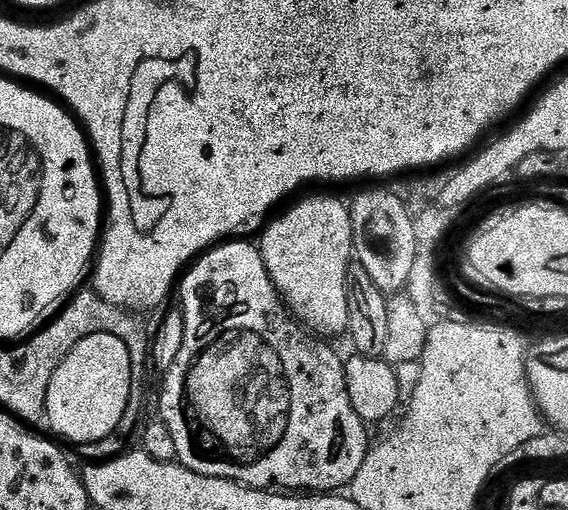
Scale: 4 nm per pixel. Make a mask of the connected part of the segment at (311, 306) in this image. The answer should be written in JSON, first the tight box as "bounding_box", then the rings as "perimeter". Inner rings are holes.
{"bounding_box":[258,196,354,337],"perimeter":[[[332,196],[299,200],[289,212],[281,211],[263,229],[258,247],[272,284],[290,305],[291,315],[321,337],[343,337],[348,331],[348,285],[354,264],[349,205]]]}

